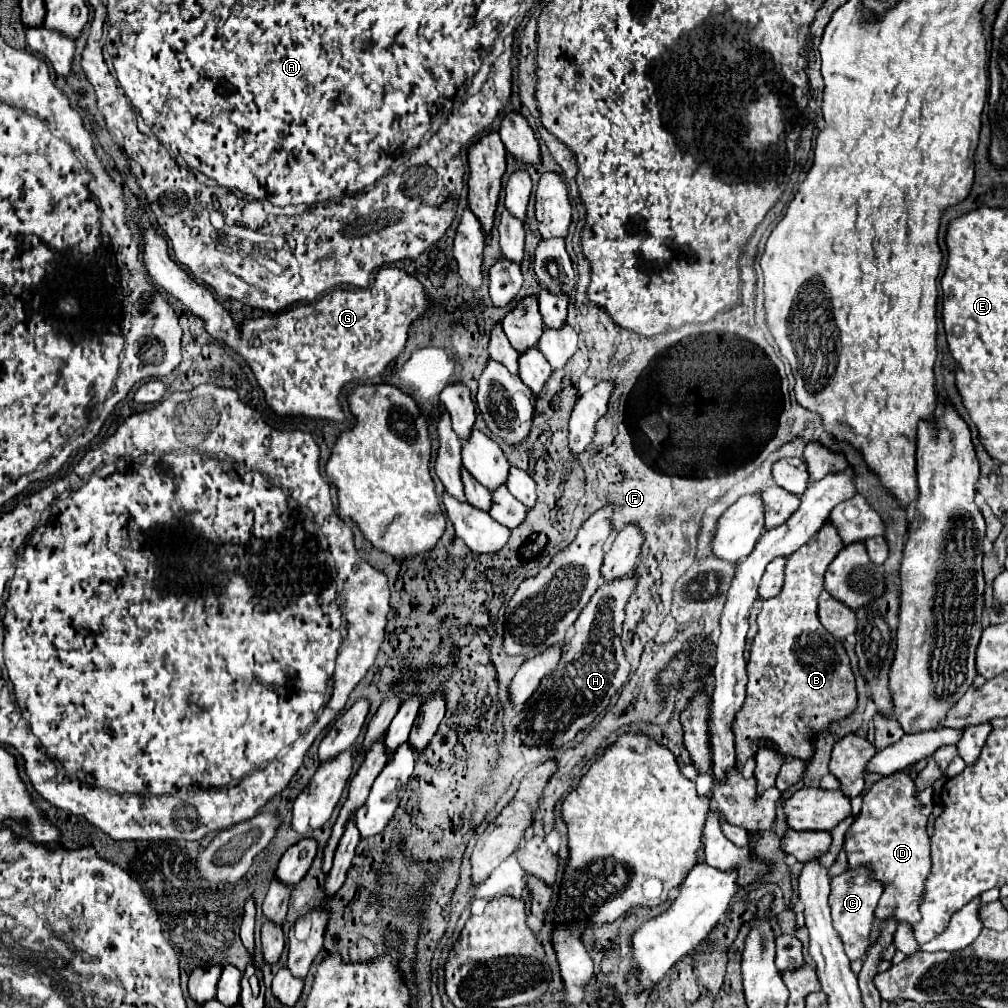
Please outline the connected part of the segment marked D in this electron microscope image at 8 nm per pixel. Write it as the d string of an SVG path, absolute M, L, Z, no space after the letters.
M896 772L892 776L880 778L862 800L864 802L862 802L860 816L852 822L852 826L844 836L844 850L848 856L848 870L866 866L874 874L874 878L884 886L884 892L876 908L876 920L872 926L872 944L876 944L884 922L894 920L898 924L900 922L916 924L920 920L920 900L924 898L924 890L926 890L924 882L932 870L930 836L926 834L926 822L928 822L928 816L932 814L934 798L932 798L932 788L918 792L916 782L908 772Z

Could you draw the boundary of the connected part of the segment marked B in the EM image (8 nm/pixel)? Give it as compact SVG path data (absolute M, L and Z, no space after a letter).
M824 524L812 538L786 558L784 586L780 594L762 602L762 610L756 616L758 632L752 638L750 658L746 664L748 672L748 692L744 706L738 710L732 722L734 748L736 748L736 770L740 770L748 758L754 758L760 748L774 748L784 758L800 758L806 764L814 756L814 738L820 736L832 722L844 720L854 714L858 706L858 694L854 684L854 674L850 668L850 658L832 634L824 630L816 614L816 602L824 590L824 572L832 558L842 550L840 536L832 530L832 524Z

